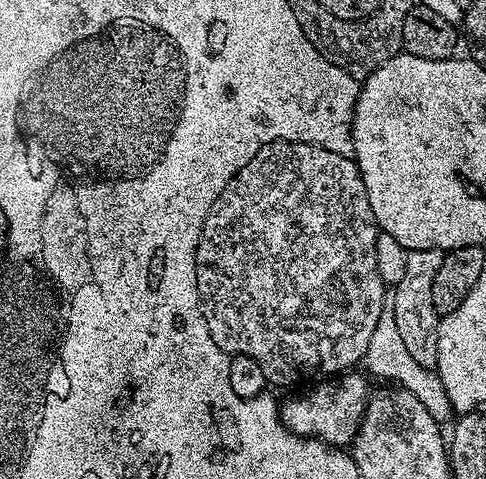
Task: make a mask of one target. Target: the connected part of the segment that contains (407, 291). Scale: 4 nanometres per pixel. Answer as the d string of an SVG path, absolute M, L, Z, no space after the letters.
M439 249L417 250L408 252L405 258L405 275L401 277L401 282L393 285L396 297L394 299L394 317L397 318L398 333L401 334L405 347L409 350L410 357L418 363L419 366L434 369L437 362L437 334L439 333L439 321L441 319L439 312L433 306L433 278L437 278L437 270L441 270L441 262L444 253Z

